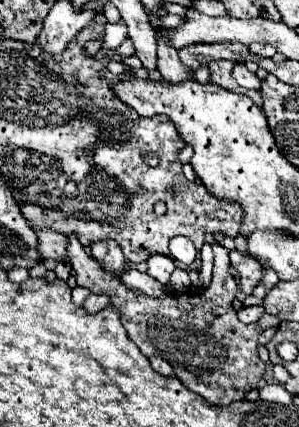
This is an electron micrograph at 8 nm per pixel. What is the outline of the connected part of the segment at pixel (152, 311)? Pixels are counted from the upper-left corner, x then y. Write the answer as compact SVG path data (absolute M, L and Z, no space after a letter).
M66 234L66 238L68 260L78 274L78 286L110 296L110 302L122 314L122 324L126 326L130 340L142 354L168 360L182 384L214 406L228 406L236 400L244 400L248 390L260 386L266 370L266 364L258 356L258 336L262 330L258 324L242 324L236 316L232 302L240 288L228 270L230 258L224 246L218 242L212 244L214 270L208 288L202 292L166 292L166 296L152 298L126 288L118 276L110 276L110 272L84 250L78 236Z

